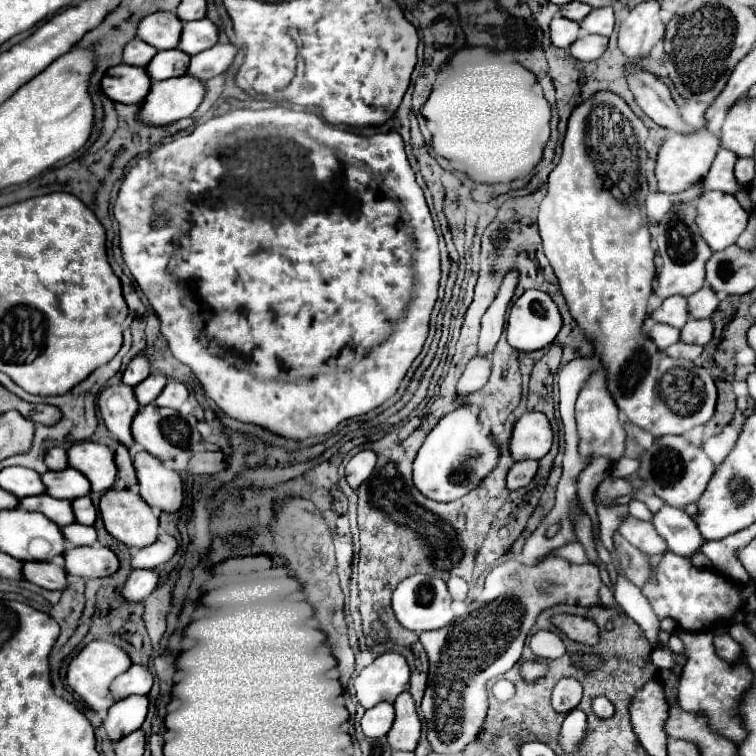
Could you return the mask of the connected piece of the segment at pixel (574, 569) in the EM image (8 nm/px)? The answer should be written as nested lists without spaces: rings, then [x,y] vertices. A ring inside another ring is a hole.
[[[547,556],[541,564],[537,566],[525,566],[519,560],[509,560],[499,564],[497,568],[491,570],[491,574],[485,578],[485,588],[483,594],[485,600],[475,608],[467,618],[457,620],[449,626],[443,626],[439,630],[431,632],[421,632],[421,644],[429,656],[429,680],[425,688],[425,696],[421,702],[423,716],[427,720],[427,740],[431,742],[433,752],[439,754],[459,754],[479,732],[485,714],[487,714],[487,682],[499,674],[505,674],[507,670],[513,668],[513,664],[521,658],[525,638],[531,630],[531,626],[537,620],[537,614],[549,606],[569,602],[569,604],[579,604],[579,606],[593,606],[601,604],[599,602],[599,586],[603,582],[611,586],[607,570],[601,570],[593,564],[571,564],[565,558],[559,556]]]

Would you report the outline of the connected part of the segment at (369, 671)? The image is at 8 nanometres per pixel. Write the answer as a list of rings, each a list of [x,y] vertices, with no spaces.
[[[387,652],[377,656],[355,678],[355,696],[363,708],[373,708],[379,702],[395,702],[407,690],[409,666],[401,654]]]

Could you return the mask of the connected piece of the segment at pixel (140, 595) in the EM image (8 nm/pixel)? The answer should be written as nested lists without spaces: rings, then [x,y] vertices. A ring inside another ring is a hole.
[[[153,568],[147,570],[133,570],[125,582],[123,596],[131,602],[145,600],[159,584],[159,572]]]

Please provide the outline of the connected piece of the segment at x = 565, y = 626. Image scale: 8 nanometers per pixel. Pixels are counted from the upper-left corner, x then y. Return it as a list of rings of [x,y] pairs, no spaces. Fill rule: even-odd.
[[[557,614],[551,618],[553,626],[561,630],[569,640],[579,642],[583,646],[595,646],[597,644],[597,624],[589,618],[571,616],[571,614]]]

